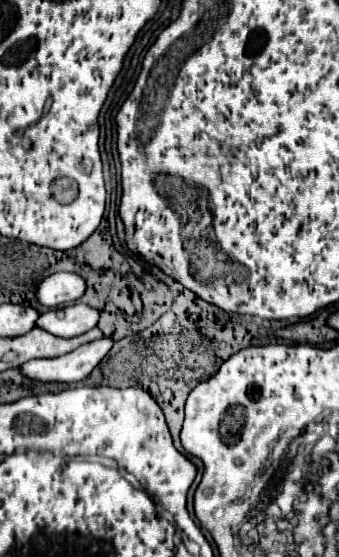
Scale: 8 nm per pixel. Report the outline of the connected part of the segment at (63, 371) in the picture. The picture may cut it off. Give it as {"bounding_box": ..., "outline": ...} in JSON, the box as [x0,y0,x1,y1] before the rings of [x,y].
{"bounding_box":[18,338,112,382],"outline":[[[100,338],[58,358],[28,360],[20,364],[18,370],[22,376],[38,382],[80,382],[100,364],[112,344],[110,338]]]}

